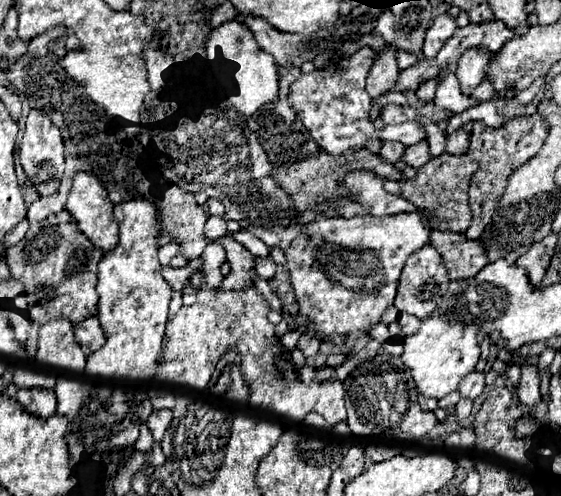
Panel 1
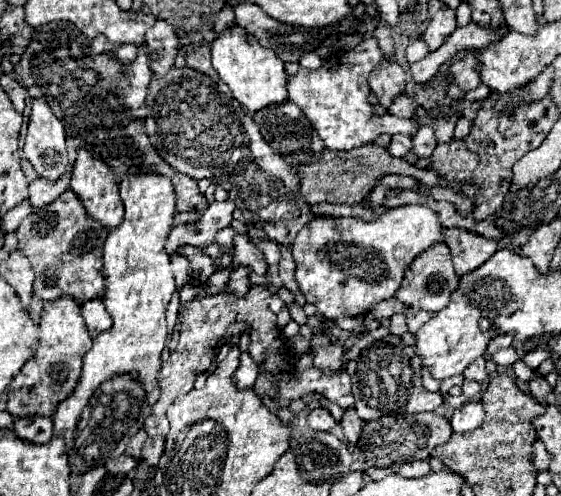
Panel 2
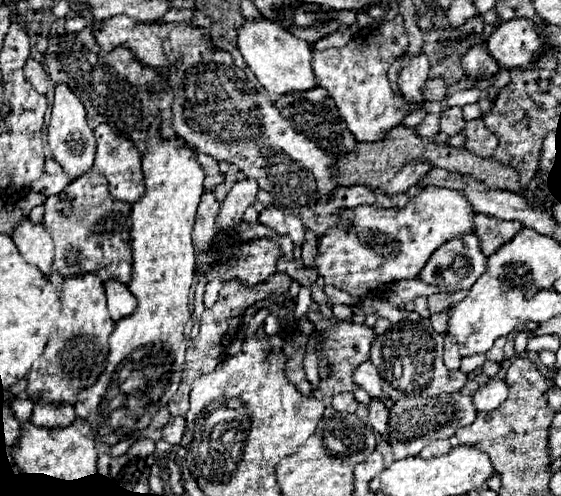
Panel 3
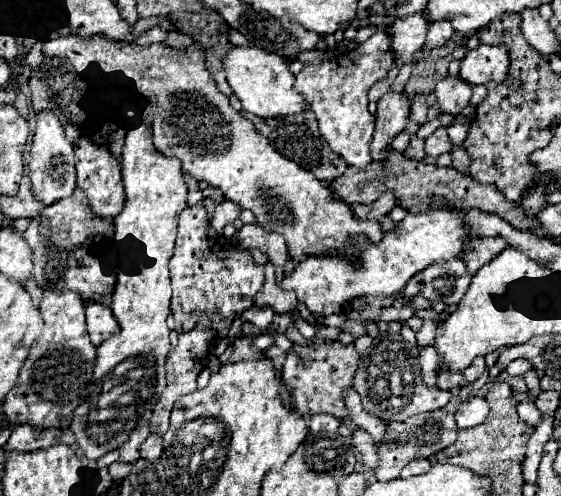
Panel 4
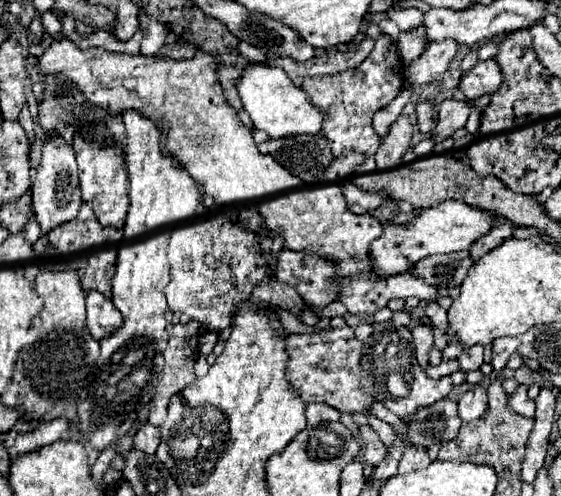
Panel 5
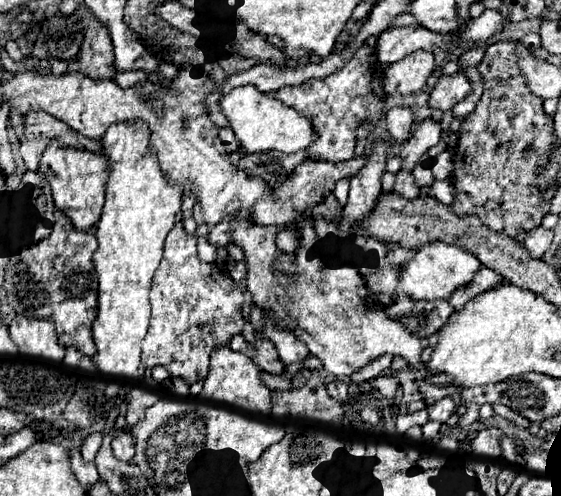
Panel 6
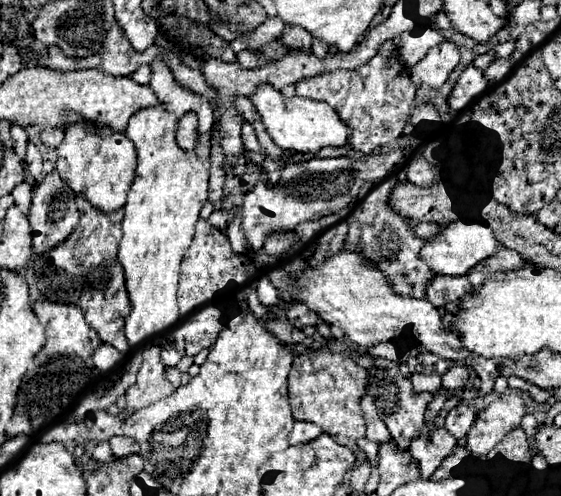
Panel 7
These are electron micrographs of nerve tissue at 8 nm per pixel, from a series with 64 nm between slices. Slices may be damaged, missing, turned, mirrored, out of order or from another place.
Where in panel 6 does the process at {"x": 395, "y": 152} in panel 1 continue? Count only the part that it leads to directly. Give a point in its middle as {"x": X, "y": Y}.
{"x": 406, "y": 187}

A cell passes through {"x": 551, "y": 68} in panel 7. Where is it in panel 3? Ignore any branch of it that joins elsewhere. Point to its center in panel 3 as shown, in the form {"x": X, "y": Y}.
{"x": 552, "y": 10}

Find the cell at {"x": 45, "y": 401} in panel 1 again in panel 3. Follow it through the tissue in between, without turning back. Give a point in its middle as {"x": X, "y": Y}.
{"x": 45, "y": 415}

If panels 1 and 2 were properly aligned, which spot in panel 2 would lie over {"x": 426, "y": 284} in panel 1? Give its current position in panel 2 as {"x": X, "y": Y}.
{"x": 428, "y": 276}

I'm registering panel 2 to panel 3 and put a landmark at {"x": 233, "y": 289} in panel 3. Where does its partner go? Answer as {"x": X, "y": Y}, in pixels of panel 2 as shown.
{"x": 212, "y": 309}

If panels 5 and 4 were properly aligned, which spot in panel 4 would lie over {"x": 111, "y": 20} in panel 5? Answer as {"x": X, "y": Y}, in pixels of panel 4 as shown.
{"x": 110, "y": 15}

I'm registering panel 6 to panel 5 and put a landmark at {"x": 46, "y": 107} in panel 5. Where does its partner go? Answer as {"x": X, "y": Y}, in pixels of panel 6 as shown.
{"x": 20, "y": 124}

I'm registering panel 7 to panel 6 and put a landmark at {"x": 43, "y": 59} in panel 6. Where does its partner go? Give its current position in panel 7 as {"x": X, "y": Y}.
{"x": 62, "y": 47}

